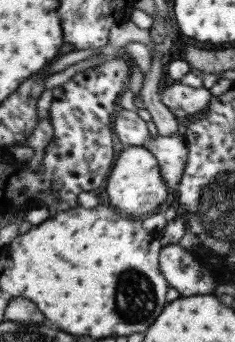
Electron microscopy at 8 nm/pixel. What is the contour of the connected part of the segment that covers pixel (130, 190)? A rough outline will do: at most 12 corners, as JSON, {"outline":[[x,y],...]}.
{"outline":[[123,148],[104,187],[110,207],[135,218],[167,192],[156,158]]}

